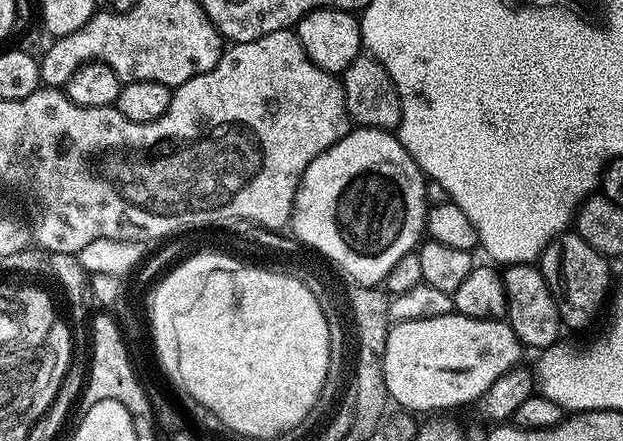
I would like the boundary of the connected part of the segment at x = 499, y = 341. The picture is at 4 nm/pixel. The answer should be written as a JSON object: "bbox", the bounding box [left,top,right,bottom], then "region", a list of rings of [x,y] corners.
{"bbox":[382,312,522,412],"region":[[[455,312],[446,316],[434,316],[430,320],[410,320],[397,322],[389,329],[388,339],[382,357],[384,372],[383,389],[387,397],[397,402],[397,407],[408,412],[432,410],[428,412],[452,412],[455,406],[467,402],[479,403],[480,397],[508,370],[517,369],[522,351],[522,343],[507,321],[494,318],[471,318]]]}

